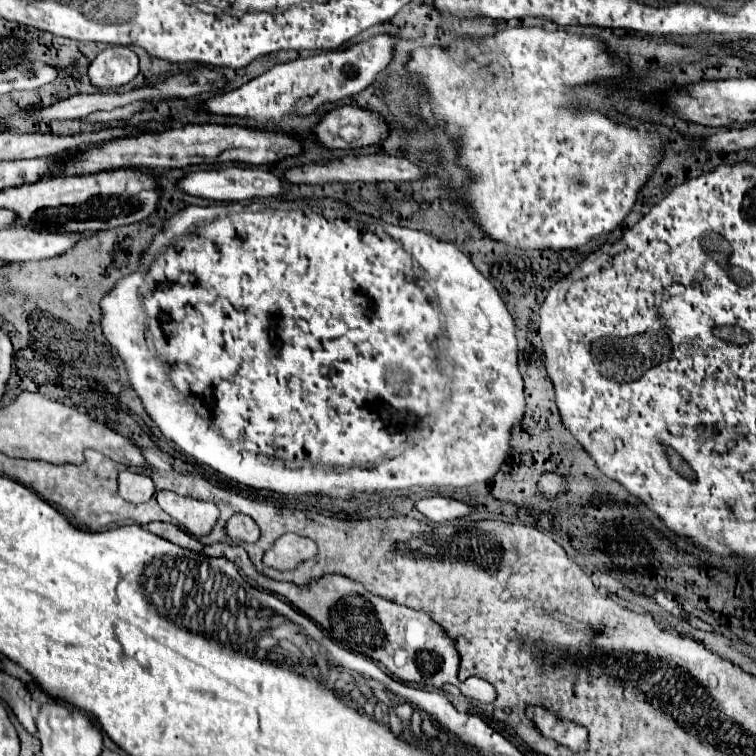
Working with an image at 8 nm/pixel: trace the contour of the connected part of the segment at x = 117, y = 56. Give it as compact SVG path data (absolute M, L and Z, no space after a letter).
M107 46L91 62L87 76L99 90L117 90L129 84L139 72L139 60L131 48Z

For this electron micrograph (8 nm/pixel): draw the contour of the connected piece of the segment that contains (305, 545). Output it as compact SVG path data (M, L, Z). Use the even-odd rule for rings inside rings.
M297 534L281 536L271 550L265 552L263 562L275 570L289 572L295 570L301 562L311 560L317 556L317 544L309 538Z

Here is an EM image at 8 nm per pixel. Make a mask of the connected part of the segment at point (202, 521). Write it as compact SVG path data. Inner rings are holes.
M161 490L159 506L195 536L207 536L207 524L213 526L219 516L219 510L215 504L183 498L171 490Z

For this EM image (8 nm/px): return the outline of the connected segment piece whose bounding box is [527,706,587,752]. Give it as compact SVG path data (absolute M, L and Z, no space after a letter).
M527 706L527 716L541 736L559 742L573 752L587 750L587 728L579 726L579 722L567 722L543 706Z

